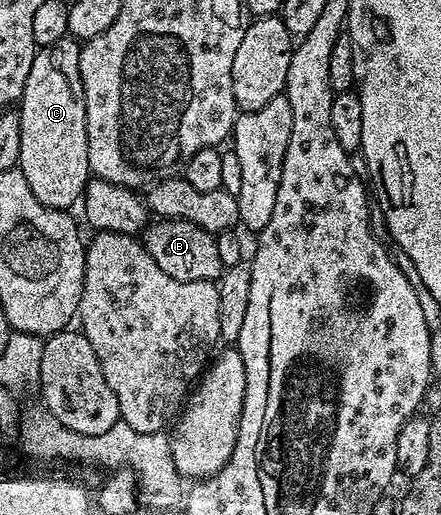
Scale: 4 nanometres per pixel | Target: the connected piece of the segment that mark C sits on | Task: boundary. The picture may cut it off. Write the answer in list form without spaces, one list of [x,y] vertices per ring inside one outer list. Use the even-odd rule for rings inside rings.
[[[63,39],[41,46],[35,52],[17,114],[20,119],[17,168],[21,169],[24,179],[28,179],[32,195],[36,195],[42,205],[73,210],[73,205],[83,200],[86,183],[92,177],[88,163],[86,104],[80,79],[80,45],[77,40]]]

